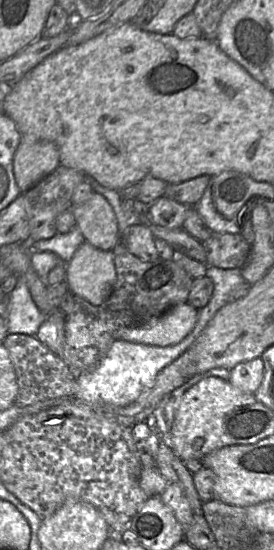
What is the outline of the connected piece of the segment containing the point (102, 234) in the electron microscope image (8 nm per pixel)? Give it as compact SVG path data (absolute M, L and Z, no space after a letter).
M93 191L83 203L73 205L72 212L85 241L94 247L113 250L120 242L116 215L103 195Z

